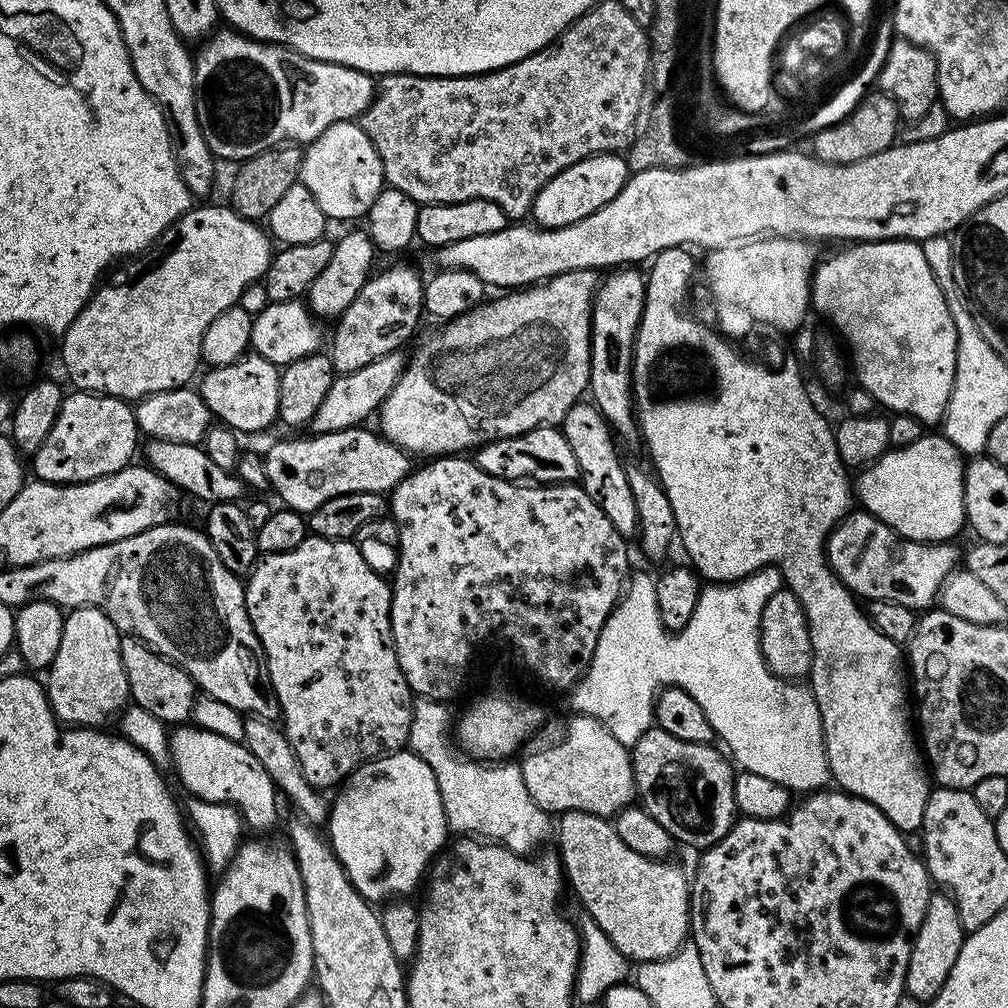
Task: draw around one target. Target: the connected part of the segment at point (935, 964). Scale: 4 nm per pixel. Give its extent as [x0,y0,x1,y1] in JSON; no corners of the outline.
[904,895,966,1002]

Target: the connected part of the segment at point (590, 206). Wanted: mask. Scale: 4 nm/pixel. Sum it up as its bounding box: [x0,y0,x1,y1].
[531,154,630,228]

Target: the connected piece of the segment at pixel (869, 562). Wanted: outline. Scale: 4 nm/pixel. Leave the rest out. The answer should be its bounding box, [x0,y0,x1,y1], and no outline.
[826,510,962,610]

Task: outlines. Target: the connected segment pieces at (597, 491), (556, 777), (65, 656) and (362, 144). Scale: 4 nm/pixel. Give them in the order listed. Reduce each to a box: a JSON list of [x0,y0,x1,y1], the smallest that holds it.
[[562,400,638,538],[519,714,636,817],[46,608,129,729],[299,120,386,222]]

